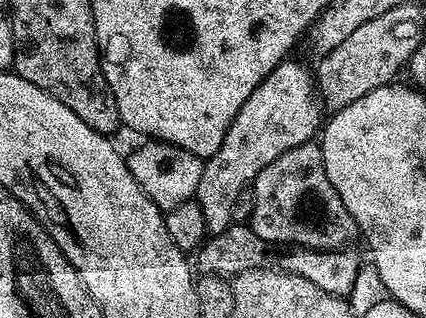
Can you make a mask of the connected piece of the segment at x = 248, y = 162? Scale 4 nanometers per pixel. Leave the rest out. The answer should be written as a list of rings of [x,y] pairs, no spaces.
[[[287,62],[272,67],[257,89],[249,93],[237,117],[233,117],[225,133],[225,141],[221,141],[221,149],[217,149],[217,153],[203,164],[194,202],[199,204],[211,235],[220,235],[231,226],[233,203],[239,191],[254,181],[261,169],[265,169],[281,153],[312,142],[320,130],[321,103],[313,90],[312,72],[310,75],[301,64]]]

